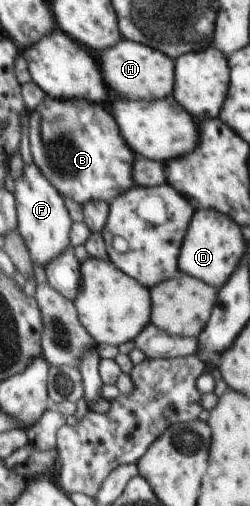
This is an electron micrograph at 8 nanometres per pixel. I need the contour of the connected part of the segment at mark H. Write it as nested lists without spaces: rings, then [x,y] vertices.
[[[122,38],[115,46],[102,52],[98,66],[104,85],[120,98],[152,101],[172,95],[173,60],[151,47]]]

